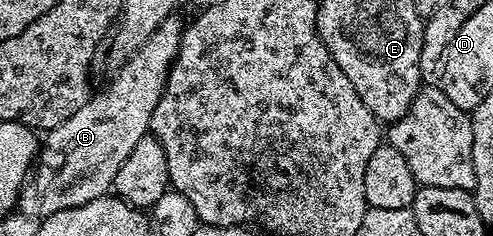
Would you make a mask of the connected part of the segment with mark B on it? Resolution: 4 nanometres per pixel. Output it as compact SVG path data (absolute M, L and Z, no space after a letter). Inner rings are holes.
M172 16L160 24L157 32L118 67L119 72L107 90L92 93L90 100L77 108L65 124L46 131L33 177L24 183L19 194L19 212L42 220L110 193L117 172L121 172L121 164L125 164L129 152L137 148L137 140L148 137L153 108L157 108L157 100L161 100L167 77L179 54L179 39L185 33L185 27L177 19Z

